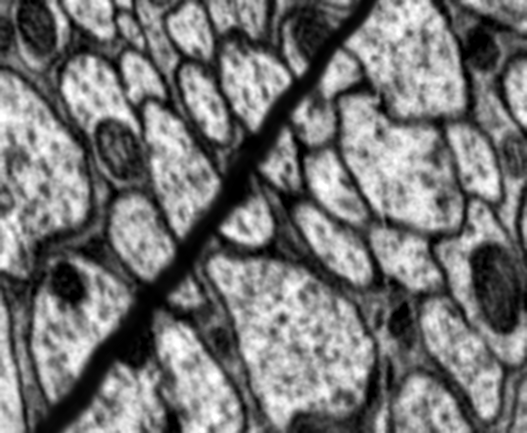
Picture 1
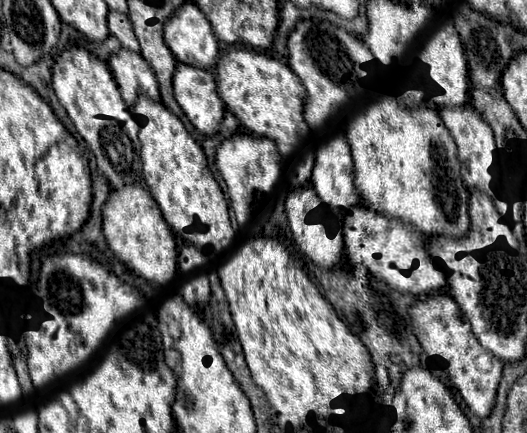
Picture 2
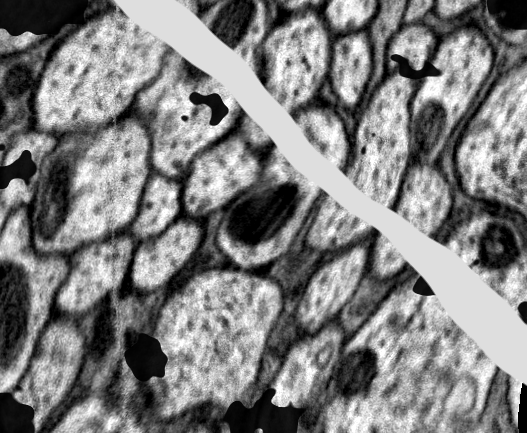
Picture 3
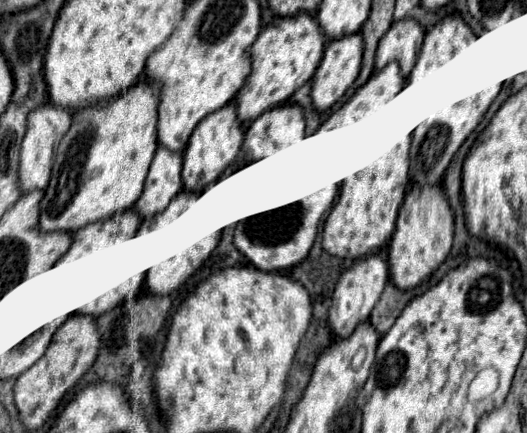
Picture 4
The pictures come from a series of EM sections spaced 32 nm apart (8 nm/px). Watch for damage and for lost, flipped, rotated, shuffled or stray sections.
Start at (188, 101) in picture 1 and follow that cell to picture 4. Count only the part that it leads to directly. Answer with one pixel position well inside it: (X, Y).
(335, 77)

